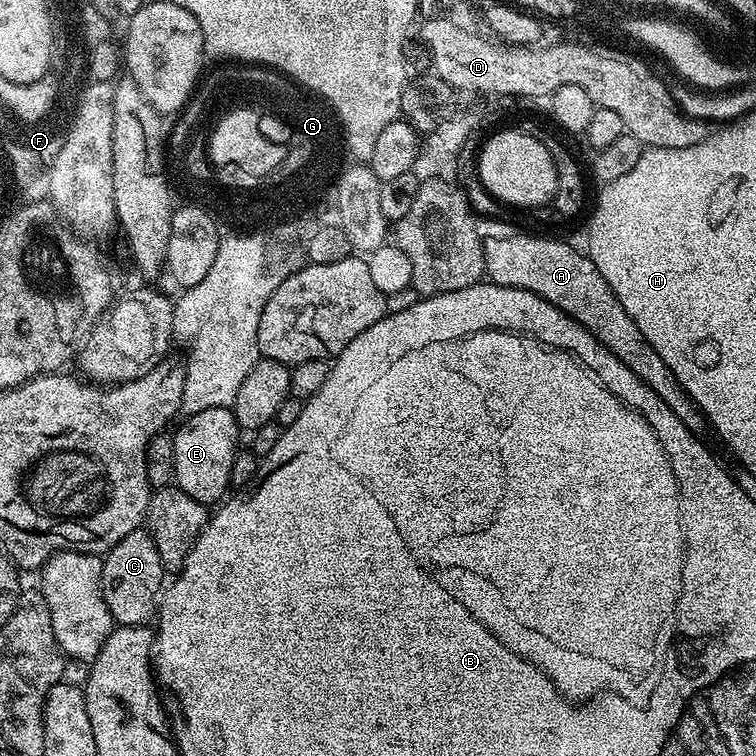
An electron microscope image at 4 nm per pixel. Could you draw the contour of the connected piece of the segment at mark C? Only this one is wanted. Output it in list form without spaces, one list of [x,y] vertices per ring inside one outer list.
[[[144,530],[121,536],[109,552],[103,553],[102,559],[102,594],[113,621],[120,626],[147,625],[148,619],[157,615],[158,601],[166,584],[162,558],[158,558],[158,546],[154,546],[152,537]]]

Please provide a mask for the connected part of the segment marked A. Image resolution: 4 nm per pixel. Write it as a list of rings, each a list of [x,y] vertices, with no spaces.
[[[479,217],[476,221],[476,229],[478,230],[480,241],[483,243],[483,260],[485,275],[487,279],[498,285],[509,285],[511,288],[528,289],[532,293],[538,294],[539,297],[546,301],[550,301],[556,308],[562,310],[568,316],[587,328],[600,344],[606,346],[623,364],[627,365],[638,378],[646,382],[655,393],[659,394],[670,410],[674,410],[675,417],[681,424],[684,424],[688,430],[696,435],[703,435],[704,430],[707,431],[708,423],[700,408],[689,398],[688,392],[675,378],[673,371],[670,370],[666,362],[662,360],[662,356],[654,351],[642,334],[642,330],[638,329],[634,320],[626,314],[625,307],[622,306],[610,289],[610,284],[606,282],[599,273],[598,268],[594,265],[587,253],[578,251],[571,245],[569,241],[554,240],[552,238],[544,238],[542,236],[532,236],[522,232],[513,232],[514,228],[510,224],[504,224],[496,220],[486,220]]]

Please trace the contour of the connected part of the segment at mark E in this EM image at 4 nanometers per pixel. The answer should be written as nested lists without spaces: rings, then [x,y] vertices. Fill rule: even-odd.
[[[231,408],[198,410],[191,413],[187,419],[188,421],[172,436],[176,471],[174,484],[186,494],[190,494],[190,498],[212,506],[225,495],[224,491],[229,491],[234,458],[241,447],[242,429],[237,424]],[[216,499],[218,500],[215,502]]]

